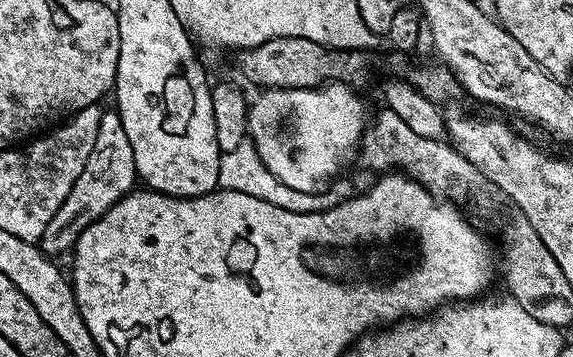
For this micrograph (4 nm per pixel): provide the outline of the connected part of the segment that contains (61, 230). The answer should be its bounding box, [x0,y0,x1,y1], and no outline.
[37,109,138,258]

